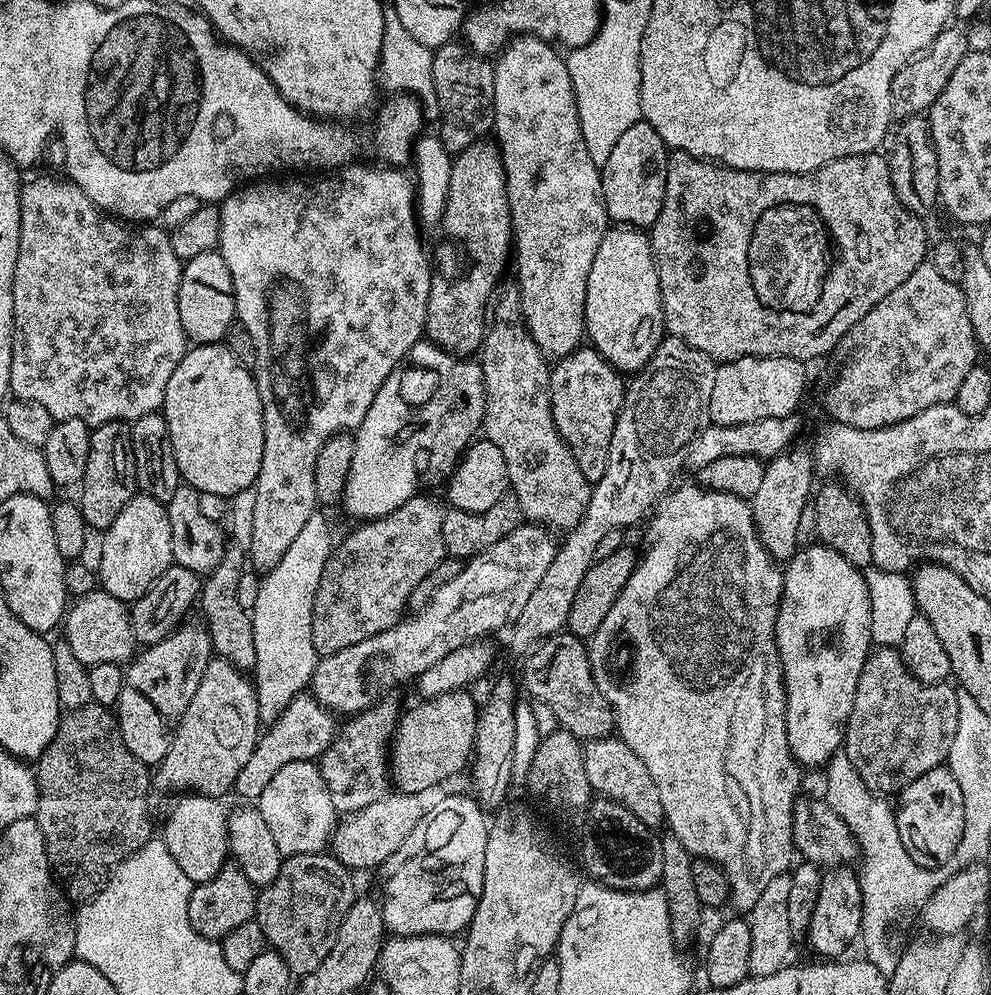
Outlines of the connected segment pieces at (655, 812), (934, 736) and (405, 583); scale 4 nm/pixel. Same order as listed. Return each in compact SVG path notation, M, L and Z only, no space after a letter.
M603 736L587 741L583 749L586 776L593 793L603 794L607 799L626 806L626 810L630 810L630 814L634 814L638 822L650 829L659 829L659 824L665 823L662 794L658 794L658 786L654 786L654 778L650 778L646 762L642 762L642 758L638 758L638 754L630 750L624 740Z
M880 646L868 653L855 690L854 706L844 727L842 752L854 762L854 770L858 770L871 792L899 794L914 778L922 778L926 770L939 768L947 761L954 734L958 734L957 689L951 683L927 684L914 678L895 647Z
M428 494L411 496L402 506L398 506L398 510L394 510L385 516L380 516L376 520L361 523L359 526L356 526L360 528L354 529L341 544L339 541L335 545L332 557L326 562L326 570L322 570L322 582L318 586L318 594L314 598L314 610L312 611L314 646L320 656L329 656L346 646L354 646L358 642L362 642L362 638L370 638L374 634L378 634L382 630L390 630L394 625L400 623L405 615L404 608L407 609L409 607L408 599L414 590L414 586L418 586L418 582L422 582L422 578L426 578L426 574L430 574L430 570L434 570L434 566L438 566L440 561L445 558L446 553L444 551L444 543L442 542L442 518L446 508L443 503L440 505L434 497L424 495Z

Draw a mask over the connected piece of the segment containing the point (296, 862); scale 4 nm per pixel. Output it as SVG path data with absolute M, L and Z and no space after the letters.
M315 852L314 854L298 854L297 856L285 856L281 859L280 869L278 870L278 878L274 878L274 882L266 888L259 889L256 898L256 915L254 919L258 922L258 926L262 926L262 934L264 935L267 947L273 952L282 954L282 958L286 958L286 966L290 966L293 977L299 978L310 974L314 970L318 970L318 966L322 966L322 962L326 962L326 958L334 950L334 942L338 938L338 930L342 930L342 922L348 917L350 906L356 901L358 889L352 881L353 873L342 862L338 862L336 857L324 852Z

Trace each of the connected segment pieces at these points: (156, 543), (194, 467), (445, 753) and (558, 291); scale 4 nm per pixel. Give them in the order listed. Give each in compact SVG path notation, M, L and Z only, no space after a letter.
M143 494L133 496L126 506L122 506L122 514L114 518L114 522L103 533L104 541L100 544L100 568L98 564L98 584L114 598L125 602L135 602L150 590L152 583L172 567L172 551L170 550L170 518L167 507L161 501Z
M223 343L189 347L182 362L178 362L178 370L170 374L162 415L166 418L166 426L170 426L170 442L183 483L198 489L200 493L222 494L229 498L255 485L262 466L264 407L255 375L244 368Z
M461 690L421 699L413 712L405 711L394 737L394 784L399 791L424 794L427 788L469 767L476 747L478 704L471 691Z
M522 35L513 36L502 51L495 57L492 73L496 79L496 89L494 90L494 140L500 149L500 157L504 159L504 173L508 179L508 205L512 211L512 232L514 235L514 268L518 274L518 287L520 290L520 309L524 315L524 324L528 332L538 342L542 354L553 361L563 360L571 352L581 347L585 339L584 331L584 307L586 306L586 282L590 278L590 270L594 266L594 254L598 254L598 246L602 246L602 238L608 233L610 221L608 211L604 205L604 195L602 194L602 182L600 181L600 168L590 158L590 153L586 151L586 142L582 138L582 126L578 118L578 106L574 98L574 82L570 82L570 70L567 59L563 55L559 56L547 40L539 40L536 36Z

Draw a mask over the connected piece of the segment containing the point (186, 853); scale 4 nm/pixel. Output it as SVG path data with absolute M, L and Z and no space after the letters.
M180 794L175 797L172 809L164 820L162 839L165 846L174 854L174 862L182 866L182 874L190 878L193 885L210 882L218 870L229 863L228 850L228 814L221 801L214 796L199 794Z

